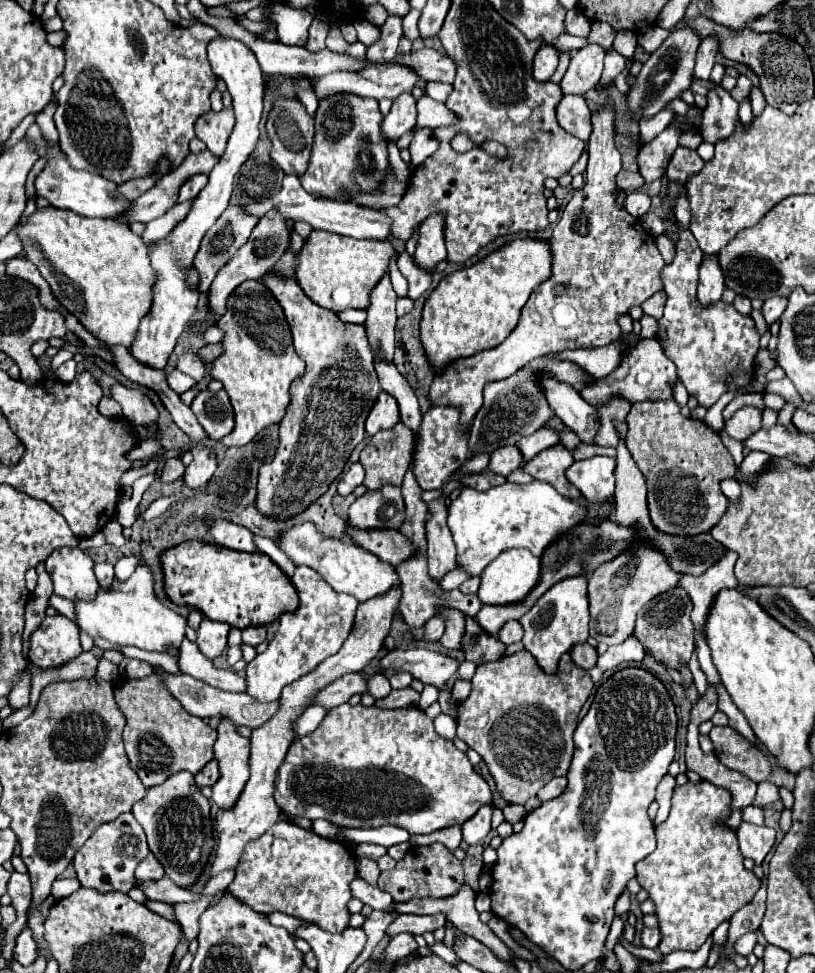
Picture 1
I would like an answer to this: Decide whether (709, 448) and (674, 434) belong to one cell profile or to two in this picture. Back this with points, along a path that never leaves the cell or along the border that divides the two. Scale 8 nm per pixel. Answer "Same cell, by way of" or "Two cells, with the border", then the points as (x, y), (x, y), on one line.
Same cell, by way of (691, 441)

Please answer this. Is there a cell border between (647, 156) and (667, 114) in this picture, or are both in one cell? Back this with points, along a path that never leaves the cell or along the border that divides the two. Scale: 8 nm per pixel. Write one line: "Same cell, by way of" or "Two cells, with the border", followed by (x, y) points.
Two cells, with the border (640, 145), (652, 141), (655, 136), (658, 136), (664, 129), (670, 126)

